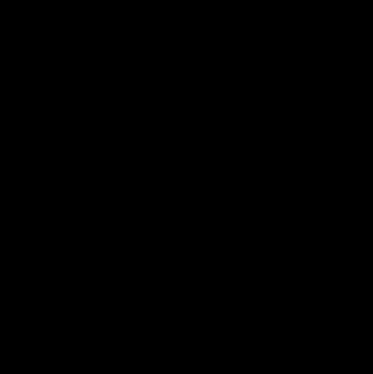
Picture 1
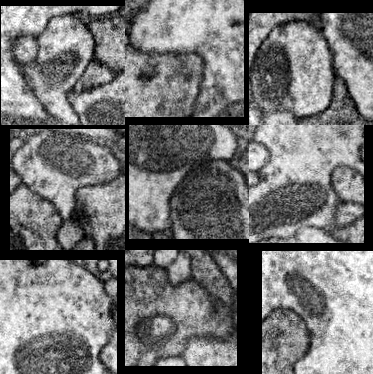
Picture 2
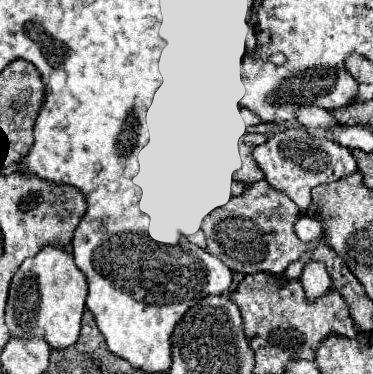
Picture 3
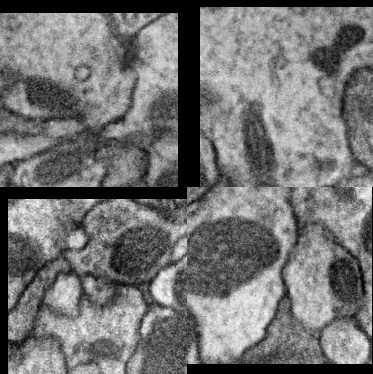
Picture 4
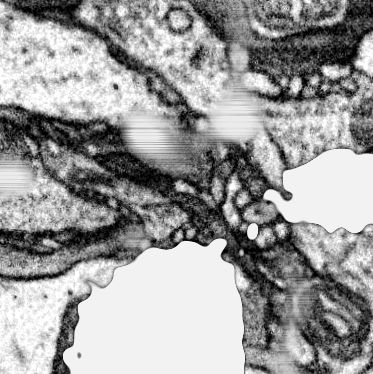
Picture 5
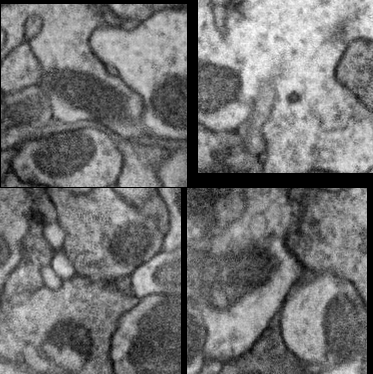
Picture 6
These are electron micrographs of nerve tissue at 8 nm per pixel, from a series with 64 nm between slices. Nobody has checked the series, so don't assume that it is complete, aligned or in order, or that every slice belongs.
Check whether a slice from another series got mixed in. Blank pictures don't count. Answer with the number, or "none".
5

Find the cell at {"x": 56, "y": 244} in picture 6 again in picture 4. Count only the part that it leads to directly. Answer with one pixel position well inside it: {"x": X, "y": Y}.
{"x": 79, "y": 239}

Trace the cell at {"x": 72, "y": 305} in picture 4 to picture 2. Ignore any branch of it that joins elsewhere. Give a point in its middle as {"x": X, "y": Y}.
{"x": 177, "y": 272}

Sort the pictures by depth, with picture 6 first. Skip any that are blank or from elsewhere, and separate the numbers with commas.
6, 2, 3, 4

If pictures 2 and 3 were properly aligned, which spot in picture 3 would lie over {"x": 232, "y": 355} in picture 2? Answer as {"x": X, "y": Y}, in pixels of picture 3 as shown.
{"x": 368, "y": 364}

